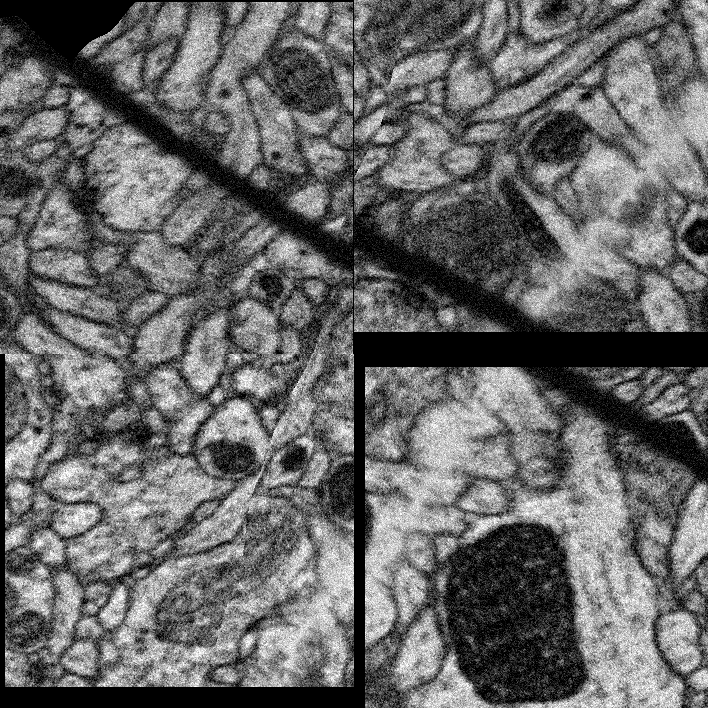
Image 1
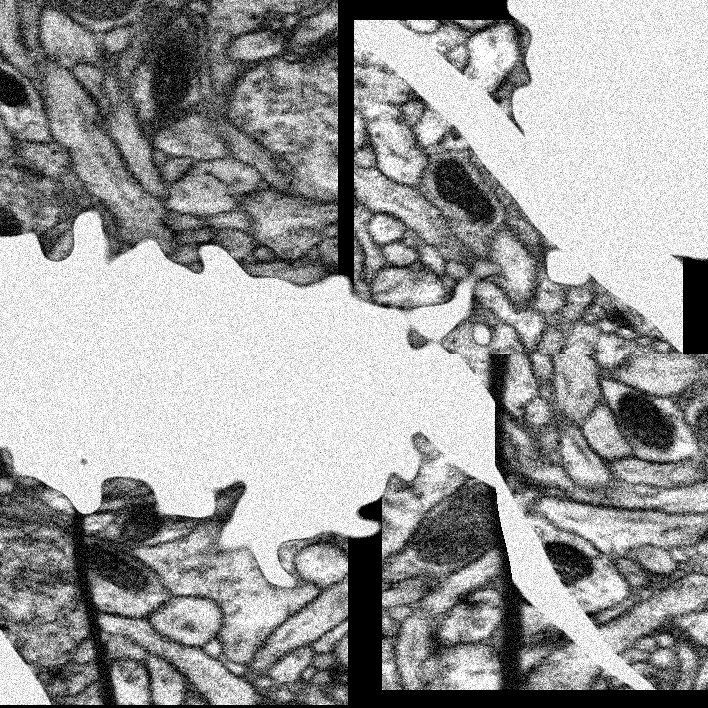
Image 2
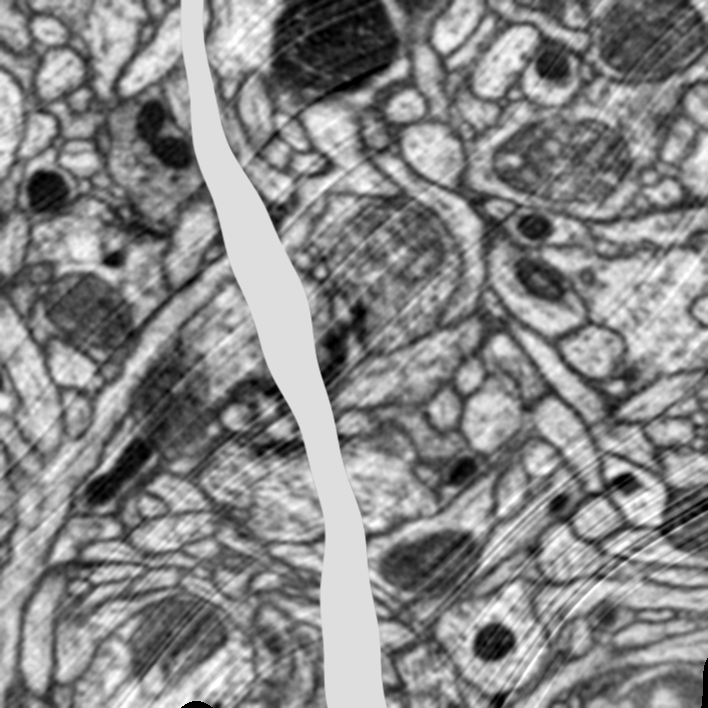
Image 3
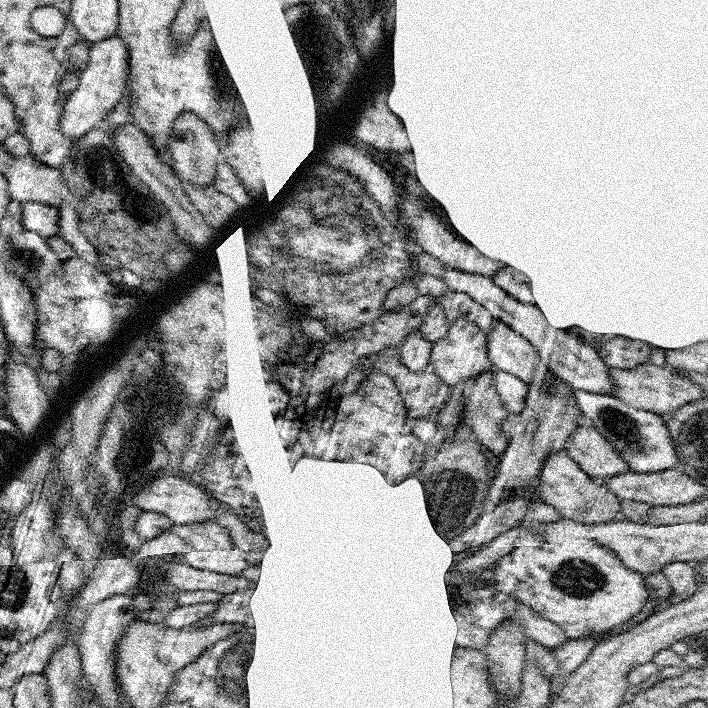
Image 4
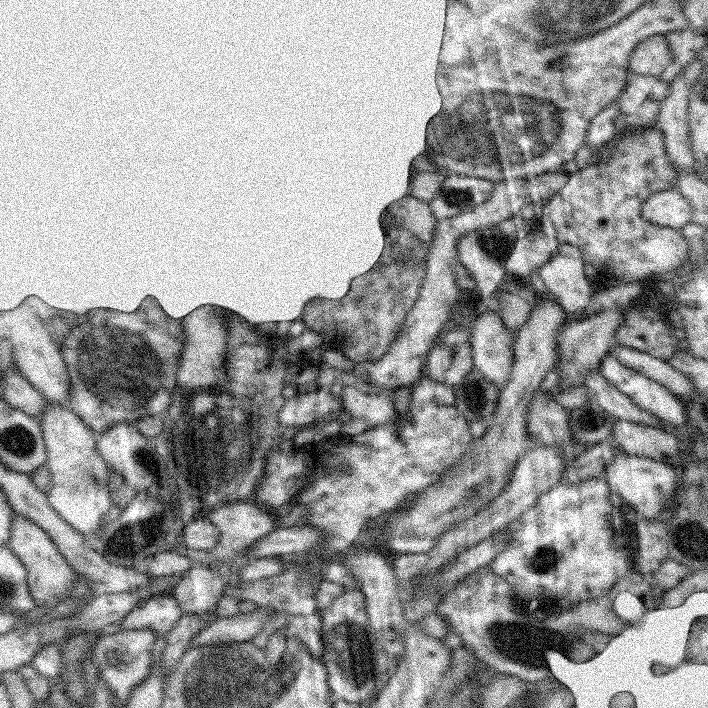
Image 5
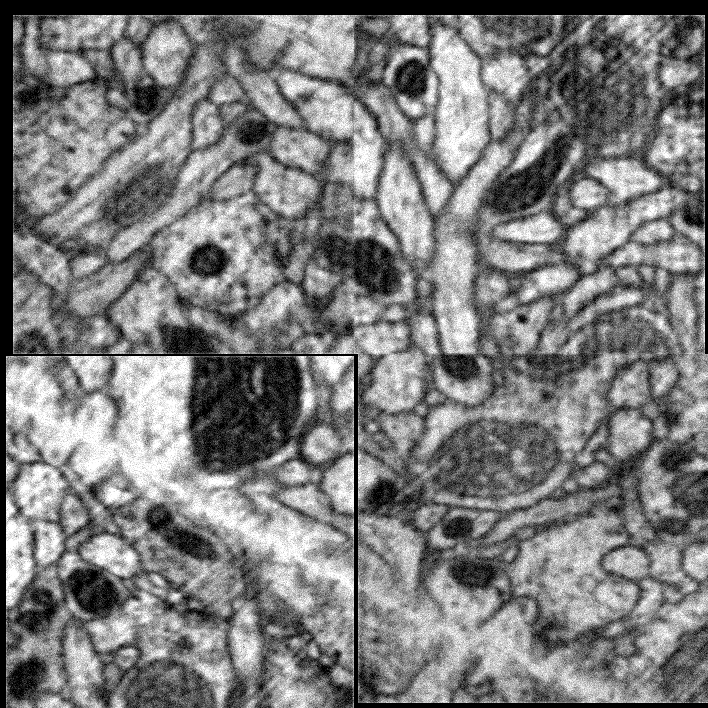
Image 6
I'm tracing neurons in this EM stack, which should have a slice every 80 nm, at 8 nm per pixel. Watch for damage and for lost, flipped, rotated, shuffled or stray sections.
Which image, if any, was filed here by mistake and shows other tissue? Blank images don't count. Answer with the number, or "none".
none

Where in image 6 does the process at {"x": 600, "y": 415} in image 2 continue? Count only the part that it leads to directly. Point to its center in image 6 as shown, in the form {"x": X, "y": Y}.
{"x": 294, "y": 147}

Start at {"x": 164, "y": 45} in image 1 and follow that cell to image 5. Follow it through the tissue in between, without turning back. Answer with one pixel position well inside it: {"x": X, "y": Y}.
{"x": 505, "y": 690}

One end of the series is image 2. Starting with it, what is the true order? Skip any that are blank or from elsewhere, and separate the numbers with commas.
2, 4, 3, 6, 5, 1

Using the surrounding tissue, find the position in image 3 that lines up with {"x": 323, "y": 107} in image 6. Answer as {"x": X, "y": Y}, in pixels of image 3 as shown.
{"x": 636, "y": 492}

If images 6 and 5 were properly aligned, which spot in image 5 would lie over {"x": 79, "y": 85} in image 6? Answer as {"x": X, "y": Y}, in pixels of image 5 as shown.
{"x": 379, "y": 428}

